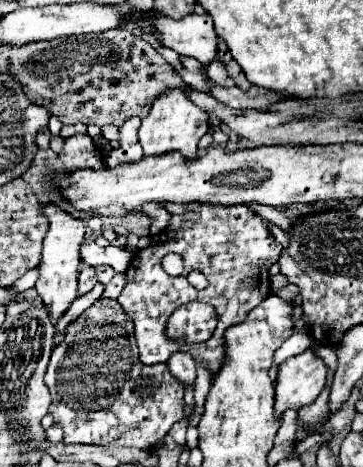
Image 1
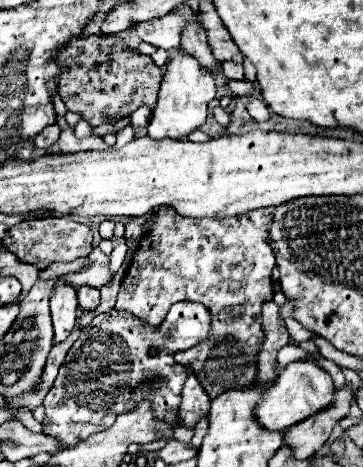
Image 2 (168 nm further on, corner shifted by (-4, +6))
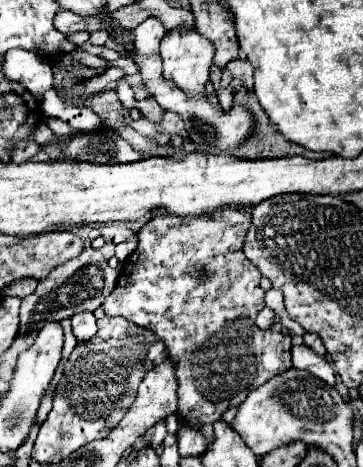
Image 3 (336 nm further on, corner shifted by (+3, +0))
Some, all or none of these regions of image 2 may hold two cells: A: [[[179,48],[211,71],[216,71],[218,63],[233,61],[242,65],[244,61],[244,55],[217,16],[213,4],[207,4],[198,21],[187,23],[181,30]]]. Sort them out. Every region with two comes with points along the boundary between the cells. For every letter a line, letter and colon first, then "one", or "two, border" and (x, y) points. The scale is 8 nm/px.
A: two, border (199, 20), (205, 31), (210, 52), (217, 63)

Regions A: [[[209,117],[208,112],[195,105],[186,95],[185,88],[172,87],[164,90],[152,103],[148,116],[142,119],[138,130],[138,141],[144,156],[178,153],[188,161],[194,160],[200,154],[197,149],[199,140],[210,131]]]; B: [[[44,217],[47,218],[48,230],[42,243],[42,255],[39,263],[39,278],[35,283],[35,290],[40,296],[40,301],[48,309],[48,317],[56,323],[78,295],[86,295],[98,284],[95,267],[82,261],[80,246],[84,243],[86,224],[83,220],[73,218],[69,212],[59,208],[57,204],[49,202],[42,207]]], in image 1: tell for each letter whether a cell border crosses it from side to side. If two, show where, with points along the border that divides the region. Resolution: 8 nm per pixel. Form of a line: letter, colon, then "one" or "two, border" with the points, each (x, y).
A: one
B: two, border (82, 261), (79, 264), (77, 275), (78, 294)

